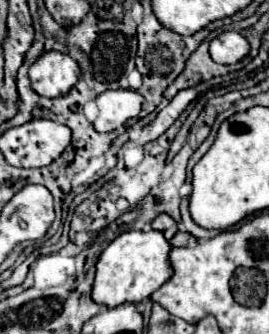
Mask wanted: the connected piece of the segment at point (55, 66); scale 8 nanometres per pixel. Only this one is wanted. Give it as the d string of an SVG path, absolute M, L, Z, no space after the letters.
M47 51L31 67L31 89L43 97L61 97L79 81L79 65L65 53Z

